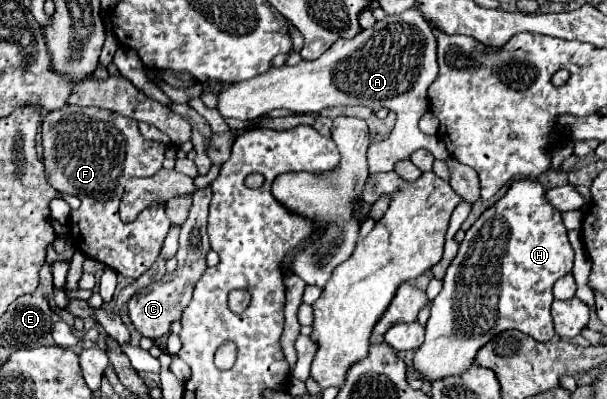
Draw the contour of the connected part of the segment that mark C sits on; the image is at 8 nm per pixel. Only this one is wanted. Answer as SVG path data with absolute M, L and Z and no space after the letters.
M203 188L197 190L193 194L193 206L189 212L187 222L181 226L181 242L179 242L179 252L177 252L177 270L171 274L165 274L159 282L153 282L145 288L141 288L127 304L129 310L129 318L135 326L135 330L151 340L157 340L161 336L167 336L171 332L171 324L175 320L181 320L187 304L193 298L193 290L195 284L199 282L199 278L203 276L203 272L207 270L207 252L211 250L209 244L209 236L207 236L207 208L211 202L211 188Z

